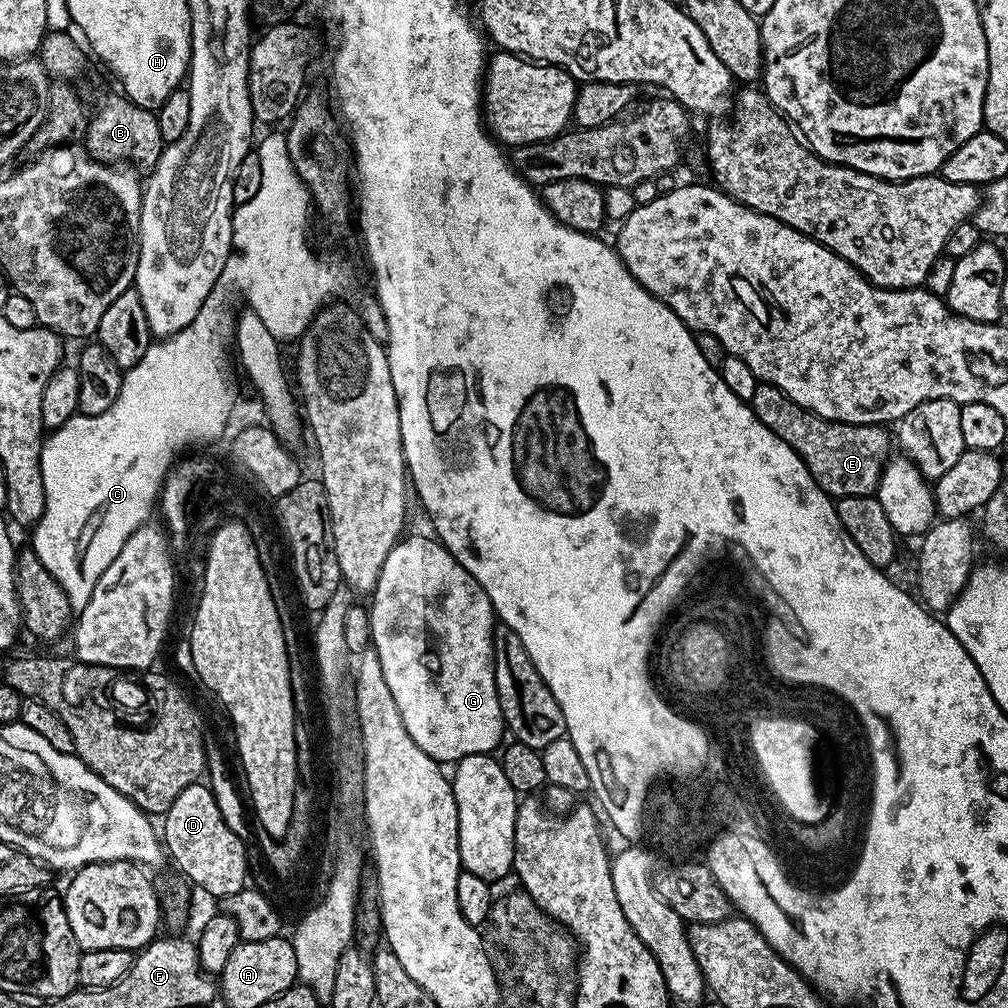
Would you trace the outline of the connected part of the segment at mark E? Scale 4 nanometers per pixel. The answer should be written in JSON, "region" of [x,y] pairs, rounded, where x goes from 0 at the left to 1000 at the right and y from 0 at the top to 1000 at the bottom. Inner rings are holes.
{"region":[[[757,379],[751,380],[744,400],[752,416],[764,428],[772,431],[780,442],[792,449],[800,466],[804,466],[808,478],[812,478],[818,490],[832,494],[868,489],[877,462],[883,455],[881,447],[887,444],[887,437],[880,424],[872,421],[832,421],[826,417],[817,417],[792,403],[792,399],[788,399],[768,382]]]}

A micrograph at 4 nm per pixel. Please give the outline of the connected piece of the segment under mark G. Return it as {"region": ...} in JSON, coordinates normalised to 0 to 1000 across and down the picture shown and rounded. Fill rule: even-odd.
{"region":[[[428,531],[404,532],[394,536],[387,546],[373,585],[367,591],[368,642],[375,649],[375,657],[379,657],[379,670],[387,681],[387,688],[391,688],[395,708],[399,708],[407,732],[411,732],[427,752],[436,754],[438,759],[448,760],[463,749],[491,747],[497,741],[496,733],[502,730],[490,673],[492,654],[488,627],[494,612],[482,585],[440,545],[436,535]]]}

